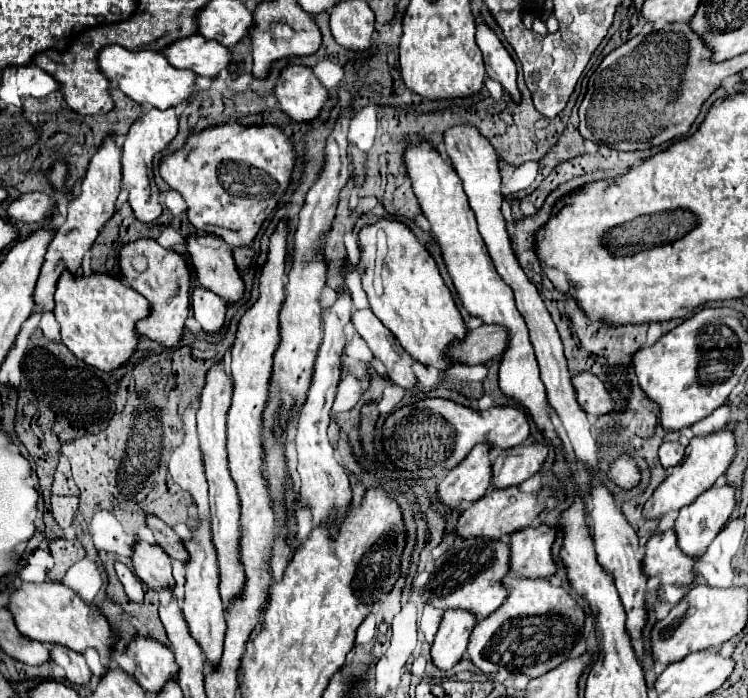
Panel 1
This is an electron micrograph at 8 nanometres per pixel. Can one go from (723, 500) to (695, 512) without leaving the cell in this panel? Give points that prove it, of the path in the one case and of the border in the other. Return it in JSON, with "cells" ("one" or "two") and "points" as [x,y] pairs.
{"cells":"one","points":[[709,505]]}

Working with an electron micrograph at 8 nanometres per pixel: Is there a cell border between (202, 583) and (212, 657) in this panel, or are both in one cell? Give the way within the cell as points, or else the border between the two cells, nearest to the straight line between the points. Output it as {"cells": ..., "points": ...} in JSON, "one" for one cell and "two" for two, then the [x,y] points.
{"cells":"one","points":[[207,649]]}

